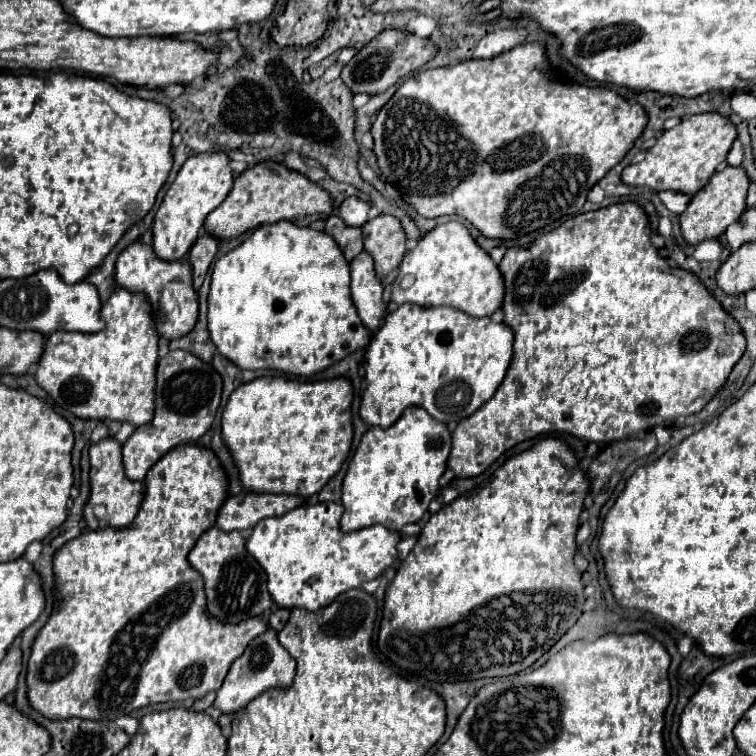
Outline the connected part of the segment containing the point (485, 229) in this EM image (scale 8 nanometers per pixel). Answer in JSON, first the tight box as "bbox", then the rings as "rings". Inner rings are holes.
{"bbox":[371,44,647,240],"rings":[[[521,44],[515,46],[495,58],[489,60],[467,60],[455,66],[443,66],[419,72],[405,80],[397,92],[391,96],[391,100],[381,108],[373,120],[371,134],[373,134],[373,152],[377,156],[377,166],[381,170],[381,176],[399,192],[399,196],[417,210],[417,214],[425,218],[437,218],[443,214],[457,214],[465,220],[469,220],[485,238],[499,238],[499,240],[513,240],[521,238],[529,232],[535,232],[559,218],[575,216],[581,212],[587,192],[597,184],[615,164],[623,160],[627,150],[633,146],[633,142],[639,138],[647,124],[647,114],[641,110],[639,104],[631,106],[627,104],[619,94],[607,88],[589,88],[579,84],[563,84],[547,78],[547,72],[543,72],[547,66],[543,58],[543,44]]]}

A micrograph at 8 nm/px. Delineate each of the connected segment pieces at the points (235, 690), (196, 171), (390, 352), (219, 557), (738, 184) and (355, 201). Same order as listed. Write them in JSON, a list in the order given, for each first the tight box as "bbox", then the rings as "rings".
[{"bbox":[213,632,295,714],"rings":[[[265,632],[261,636],[257,636],[247,650],[243,652],[243,656],[239,656],[231,670],[227,672],[223,686],[217,692],[217,698],[213,702],[213,708],[217,708],[223,714],[233,714],[241,708],[245,708],[253,696],[259,696],[261,692],[273,688],[273,686],[289,686],[291,680],[295,676],[295,660],[289,656],[289,652],[279,644],[277,640],[277,632]]]},{"bbox":[153,154,233,262],"rings":[[[197,154],[185,160],[183,168],[179,170],[175,182],[169,186],[155,218],[153,218],[153,252],[157,258],[175,262],[183,260],[193,246],[203,220],[209,212],[213,212],[229,194],[233,186],[233,172],[229,168],[227,154]]]},{"bbox":[359,304,513,428],"rings":[[[403,304],[389,312],[381,328],[373,334],[363,366],[365,366],[365,390],[361,394],[359,416],[371,428],[389,428],[397,422],[409,406],[425,408],[435,420],[449,424],[471,416],[483,406],[503,382],[513,356],[513,332],[503,322],[491,322],[491,318],[473,318],[455,308],[421,308]]]},{"bbox":[189,528,273,624],"rings":[[[209,528],[189,552],[189,562],[193,570],[203,576],[207,610],[219,622],[237,624],[241,620],[261,616],[271,610],[273,600],[267,592],[267,574],[263,568],[245,552],[245,538],[241,532],[221,532],[219,528]]]},{"bbox":[679,166,749,246],"rings":[[[725,166],[725,168],[717,170],[711,176],[709,184],[705,184],[705,188],[701,188],[701,192],[697,192],[697,196],[691,198],[687,210],[679,216],[679,226],[681,226],[681,234],[683,234],[685,242],[695,246],[703,240],[719,238],[725,232],[725,228],[729,224],[737,222],[739,216],[743,214],[747,188],[749,188],[749,178],[741,166],[737,166],[737,168]]]},{"bbox":[339,196,369,228],"rings":[[[355,196],[339,204],[339,218],[349,226],[357,226],[357,228],[363,226],[367,222],[367,212],[369,212],[369,204]]]}]

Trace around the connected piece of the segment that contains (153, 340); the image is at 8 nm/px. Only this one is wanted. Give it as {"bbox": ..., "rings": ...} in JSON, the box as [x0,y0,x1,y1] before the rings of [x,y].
{"bbox":[37,288,157,426],"rings":[[[117,288],[101,308],[105,328],[97,334],[53,332],[37,362],[37,384],[65,410],[81,420],[117,420],[133,426],[153,418],[157,368],[157,332],[151,310],[141,294]]]}

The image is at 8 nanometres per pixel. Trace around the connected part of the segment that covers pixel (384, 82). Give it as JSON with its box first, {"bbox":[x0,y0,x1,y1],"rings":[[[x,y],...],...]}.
{"bbox":[341,30,437,94],"rings":[[[385,30],[377,38],[373,38],[359,54],[353,56],[349,64],[345,64],[341,72],[341,80],[353,94],[381,94],[395,82],[399,82],[403,76],[415,72],[425,62],[429,62],[435,56],[437,48],[427,38],[417,38],[399,30]]]}

